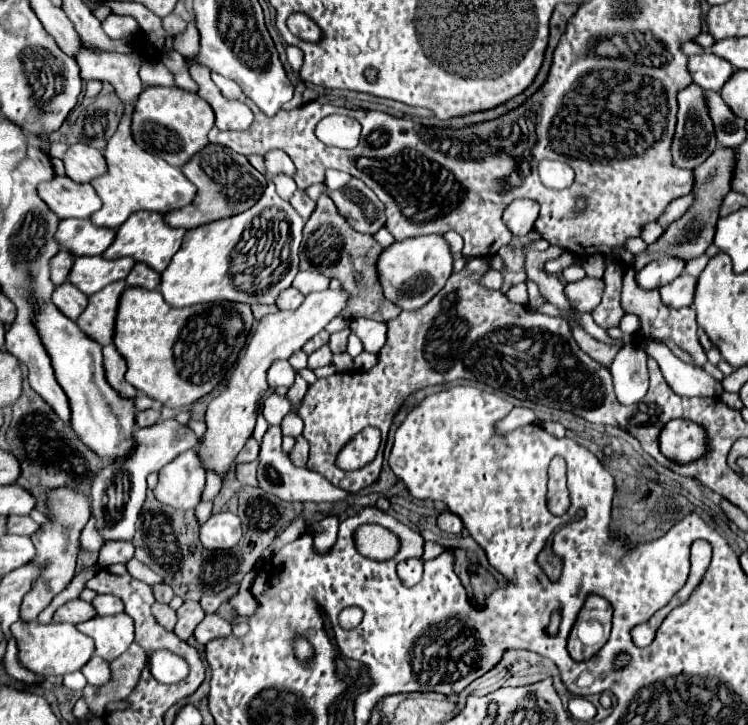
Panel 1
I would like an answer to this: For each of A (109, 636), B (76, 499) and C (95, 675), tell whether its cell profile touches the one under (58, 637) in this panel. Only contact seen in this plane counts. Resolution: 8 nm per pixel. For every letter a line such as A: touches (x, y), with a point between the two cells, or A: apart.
A: touches (88, 636)
B: touches (27, 621)
C: touches (88, 661)

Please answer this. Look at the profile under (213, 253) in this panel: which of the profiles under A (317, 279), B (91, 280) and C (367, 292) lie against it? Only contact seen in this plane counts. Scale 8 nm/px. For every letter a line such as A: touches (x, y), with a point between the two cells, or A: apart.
A: touches (294, 277)
B: apart
C: touches (299, 246)

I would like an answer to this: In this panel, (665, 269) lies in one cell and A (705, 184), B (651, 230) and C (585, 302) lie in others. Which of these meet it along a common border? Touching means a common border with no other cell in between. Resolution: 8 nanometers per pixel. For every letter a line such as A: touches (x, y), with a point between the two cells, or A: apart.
A: touches (661, 258)
B: apart
C: apart

